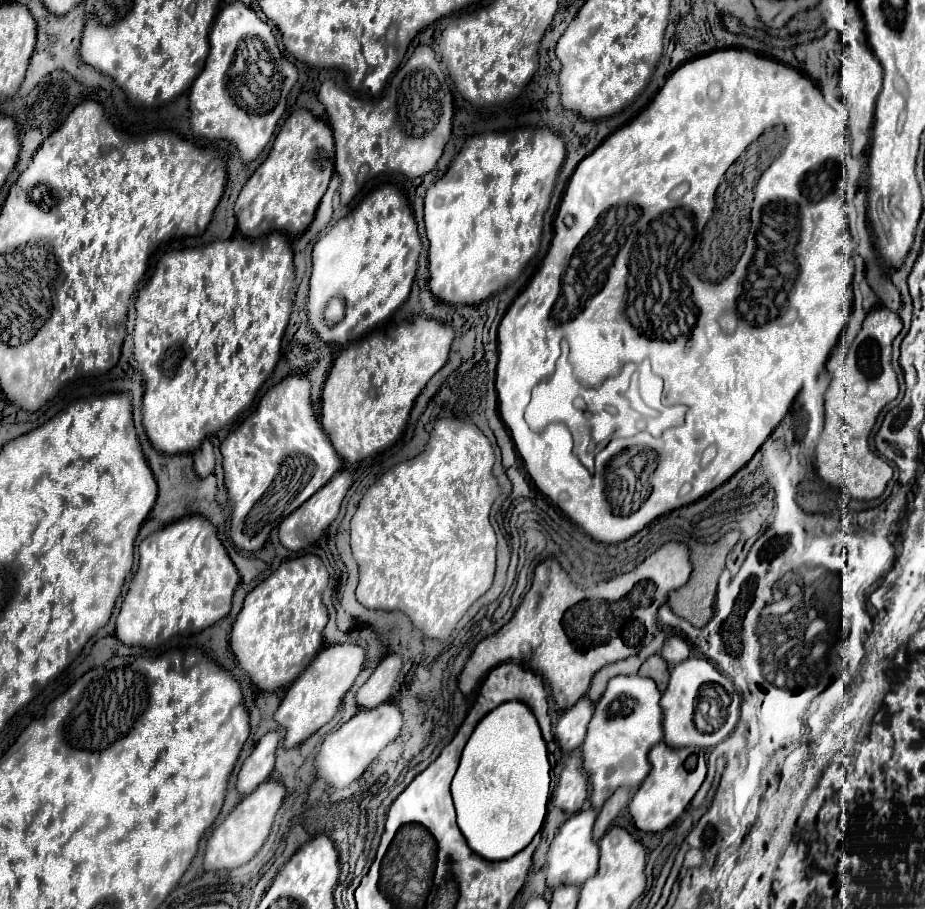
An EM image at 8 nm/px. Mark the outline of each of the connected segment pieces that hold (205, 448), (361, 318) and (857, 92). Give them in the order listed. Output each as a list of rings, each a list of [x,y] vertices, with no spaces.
[[[208,439],[202,441],[202,445],[194,451],[194,469],[200,477],[208,477],[214,471],[214,447]]]
[[[394,187],[372,191],[312,249],[308,317],[326,343],[352,343],[400,307],[418,269],[420,237],[408,199]]]
[[[866,37],[864,41],[858,41],[858,39],[850,39],[850,41],[844,41],[846,47],[844,47],[844,53],[842,53],[842,95],[844,95],[844,103],[848,107],[848,141],[850,141],[850,147],[852,147],[852,155],[854,157],[862,157],[864,155],[864,149],[870,141],[870,129],[872,129],[872,121],[874,121],[874,105],[876,105],[876,97],[880,93],[880,87],[882,87],[882,65],[876,61],[876,55],[872,53],[872,49],[868,47],[866,43]]]

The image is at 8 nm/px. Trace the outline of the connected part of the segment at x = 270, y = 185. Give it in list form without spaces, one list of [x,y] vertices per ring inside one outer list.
[[[294,111],[282,125],[270,155],[252,173],[242,187],[234,213],[238,229],[246,237],[260,237],[270,231],[282,231],[292,237],[302,235],[314,219],[316,207],[334,173],[332,129],[310,111]]]

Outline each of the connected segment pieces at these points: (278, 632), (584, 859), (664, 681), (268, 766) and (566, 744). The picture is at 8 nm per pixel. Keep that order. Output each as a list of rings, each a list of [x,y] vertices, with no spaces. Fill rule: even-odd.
[[[302,555],[296,559],[286,559],[280,567],[260,585],[256,585],[244,599],[244,607],[238,613],[232,635],[230,647],[236,655],[240,667],[248,673],[250,681],[262,691],[276,691],[280,687],[290,685],[316,657],[322,647],[322,629],[328,623],[328,613],[322,603],[322,591],[328,585],[328,571],[324,569],[322,561],[316,555]]]
[[[578,811],[574,813],[558,831],[554,837],[548,859],[546,859],[546,881],[550,887],[558,885],[582,885],[592,873],[596,873],[598,867],[598,843],[592,839],[592,825],[596,821],[596,811]]]
[[[652,655],[652,657],[648,657],[648,661],[644,661],[644,665],[640,667],[640,673],[638,675],[650,677],[656,683],[658,691],[664,693],[664,689],[668,685],[670,669],[668,669],[668,663],[660,655]]]
[[[270,731],[256,743],[252,755],[244,761],[238,773],[236,789],[240,795],[252,793],[260,783],[264,783],[270,777],[274,769],[274,751],[278,741],[280,741],[278,731]]]
[[[582,697],[574,707],[564,711],[564,715],[560,717],[560,721],[556,723],[556,729],[554,729],[554,735],[564,753],[574,751],[582,745],[586,727],[590,723],[592,715],[594,715],[594,703],[588,697]]]

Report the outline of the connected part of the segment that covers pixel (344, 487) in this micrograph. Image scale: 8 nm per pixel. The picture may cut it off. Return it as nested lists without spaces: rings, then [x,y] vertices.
[[[350,471],[336,473],[320,491],[316,491],[304,505],[300,505],[294,513],[290,513],[280,523],[280,543],[290,551],[300,551],[300,549],[306,549],[308,545],[312,545],[330,527],[330,523],[338,517],[342,499],[346,497],[352,481],[354,481],[354,477]]]

